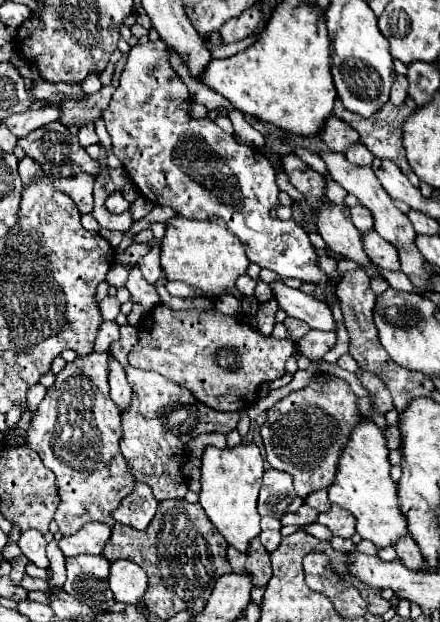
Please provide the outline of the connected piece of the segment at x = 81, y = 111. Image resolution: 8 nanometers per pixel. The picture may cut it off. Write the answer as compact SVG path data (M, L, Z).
M120 61L120 65L116 65L112 83L108 87L102 87L98 93L86 95L82 101L72 101L72 99L64 99L60 103L48 103L48 101L44 101L44 105L50 105L50 107L56 105L56 107L60 107L62 109L62 117L58 121L62 121L66 127L70 127L70 125L82 127L86 123L94 123L102 115L102 111L108 107L108 101L110 101L112 93L118 87L118 77L120 77L120 71L122 71L122 63L124 61Z

